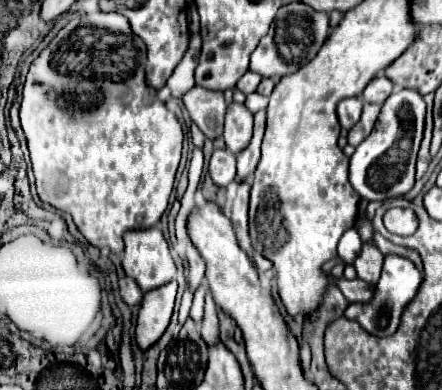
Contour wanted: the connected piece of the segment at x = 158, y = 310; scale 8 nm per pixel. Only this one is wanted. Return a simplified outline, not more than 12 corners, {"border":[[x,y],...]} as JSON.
{"border":[[174,280],[144,296],[136,324],[142,352],[166,332],[174,310]]}

